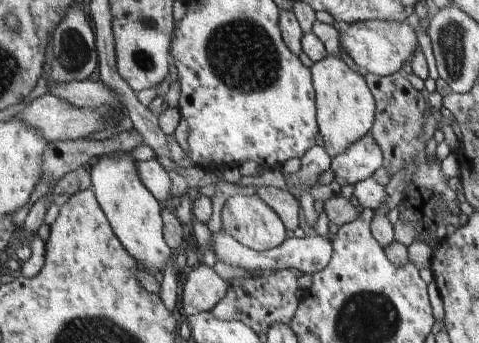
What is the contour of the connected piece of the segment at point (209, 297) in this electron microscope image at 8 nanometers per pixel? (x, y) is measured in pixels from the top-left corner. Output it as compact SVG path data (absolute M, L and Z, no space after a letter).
M202 264L195 268L185 279L181 295L181 306L186 316L202 312L212 312L226 297L229 281L224 281L214 269Z

